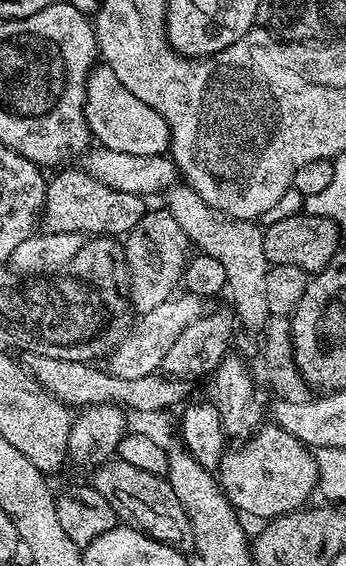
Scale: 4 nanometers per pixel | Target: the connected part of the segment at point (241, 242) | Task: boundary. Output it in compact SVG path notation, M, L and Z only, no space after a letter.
M188 187L166 189L163 199L164 208L169 210L175 223L183 227L190 242L200 252L223 263L223 271L227 271L227 293L233 296L232 312L236 320L241 320L249 329L264 330L271 314L267 307L267 271L270 263L263 251L262 226L257 221L236 221L233 217L222 216L218 216L213 225L210 209L199 199L195 190Z

